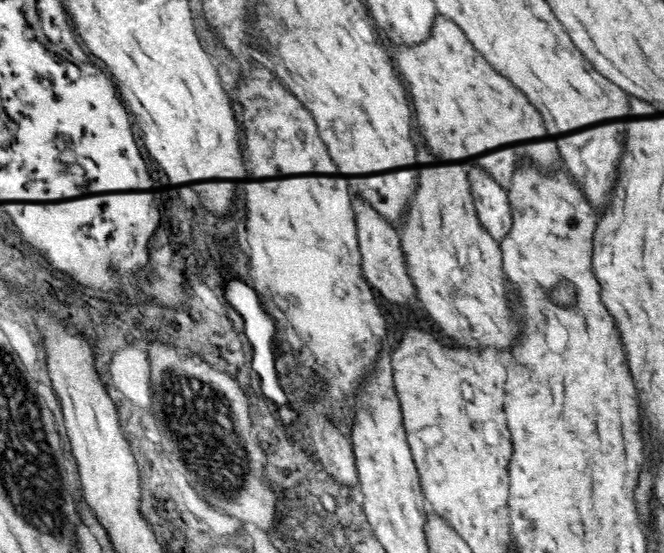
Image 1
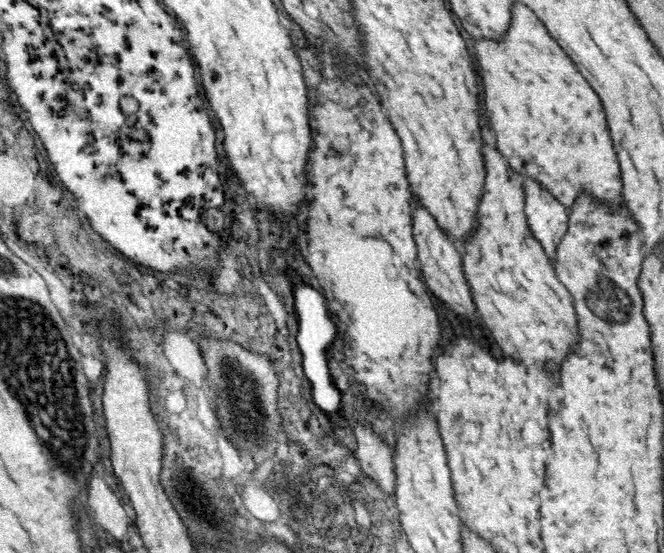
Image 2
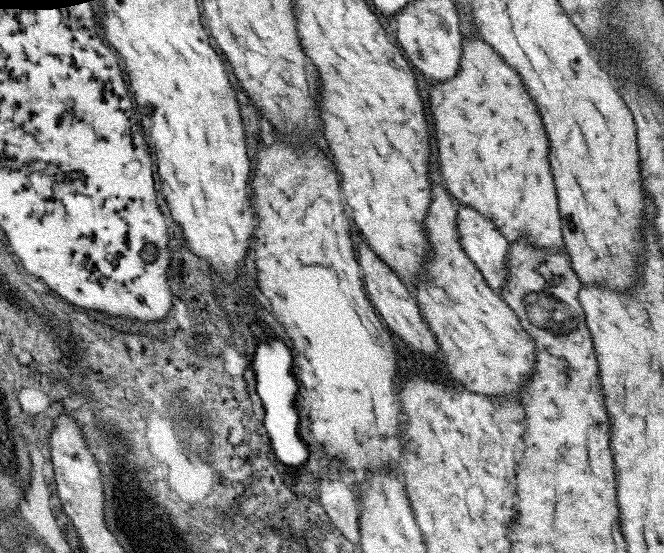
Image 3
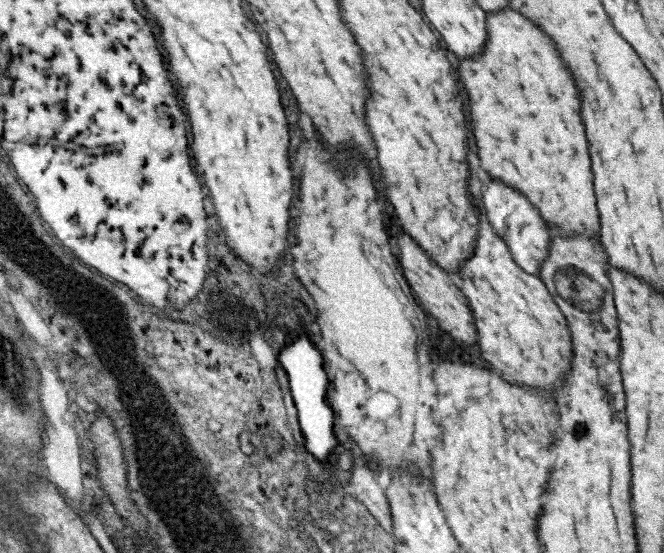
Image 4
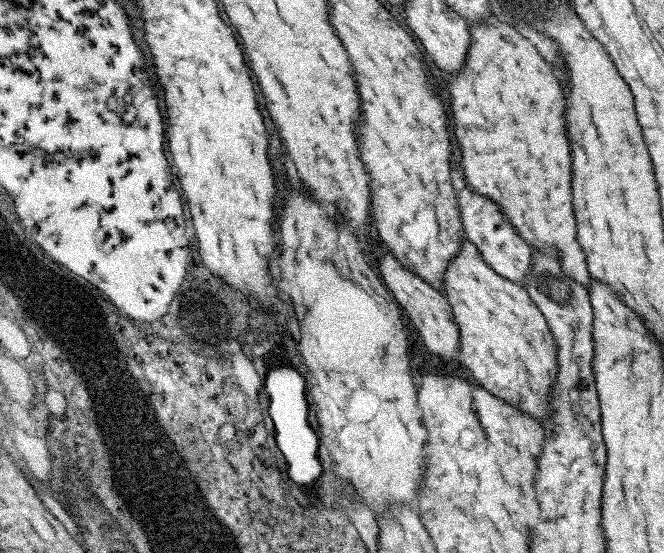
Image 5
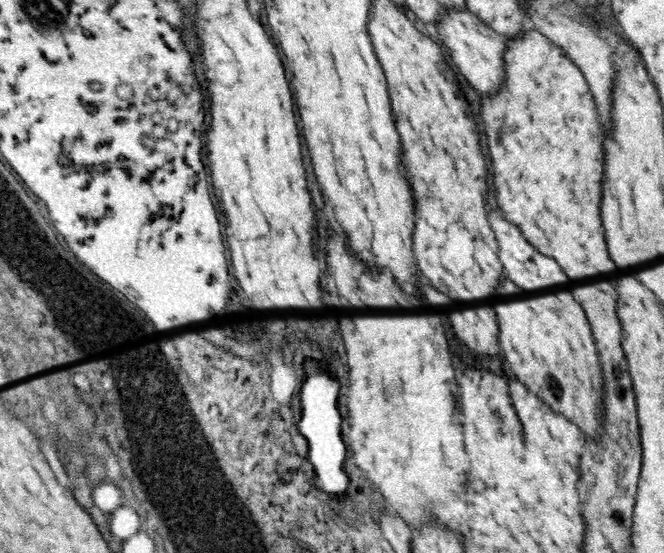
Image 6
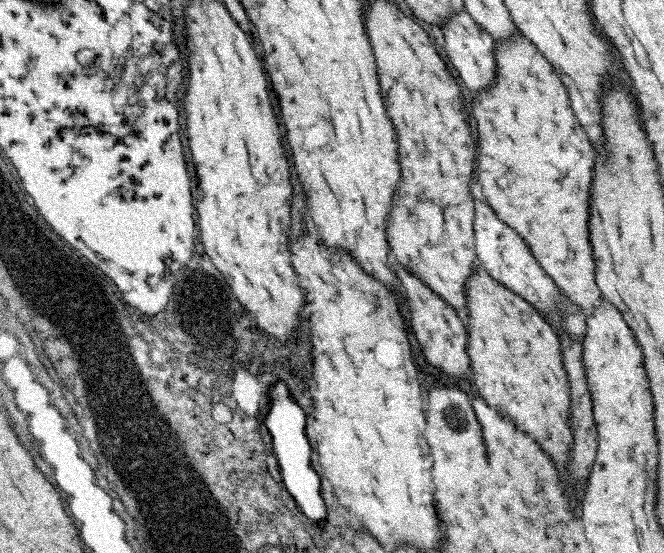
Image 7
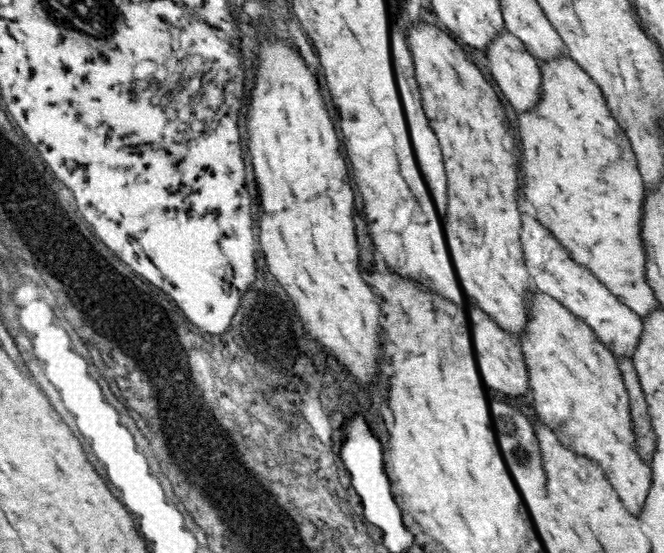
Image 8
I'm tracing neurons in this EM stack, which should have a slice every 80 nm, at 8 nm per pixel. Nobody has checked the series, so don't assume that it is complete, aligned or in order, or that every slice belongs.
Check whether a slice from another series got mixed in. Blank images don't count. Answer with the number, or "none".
none

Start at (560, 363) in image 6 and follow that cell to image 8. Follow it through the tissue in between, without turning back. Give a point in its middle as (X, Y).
(575, 384)

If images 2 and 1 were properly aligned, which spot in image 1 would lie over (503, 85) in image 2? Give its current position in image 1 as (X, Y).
(441, 104)

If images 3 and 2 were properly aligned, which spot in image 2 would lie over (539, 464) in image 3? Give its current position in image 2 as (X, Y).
(581, 447)

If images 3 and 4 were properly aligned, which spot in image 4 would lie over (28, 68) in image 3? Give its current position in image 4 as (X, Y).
(53, 34)

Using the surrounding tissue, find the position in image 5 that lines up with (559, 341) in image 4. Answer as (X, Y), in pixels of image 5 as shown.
(533, 340)

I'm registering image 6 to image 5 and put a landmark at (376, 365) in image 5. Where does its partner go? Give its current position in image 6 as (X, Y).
(408, 348)

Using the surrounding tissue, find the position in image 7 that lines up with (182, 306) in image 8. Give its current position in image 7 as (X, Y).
(122, 290)

